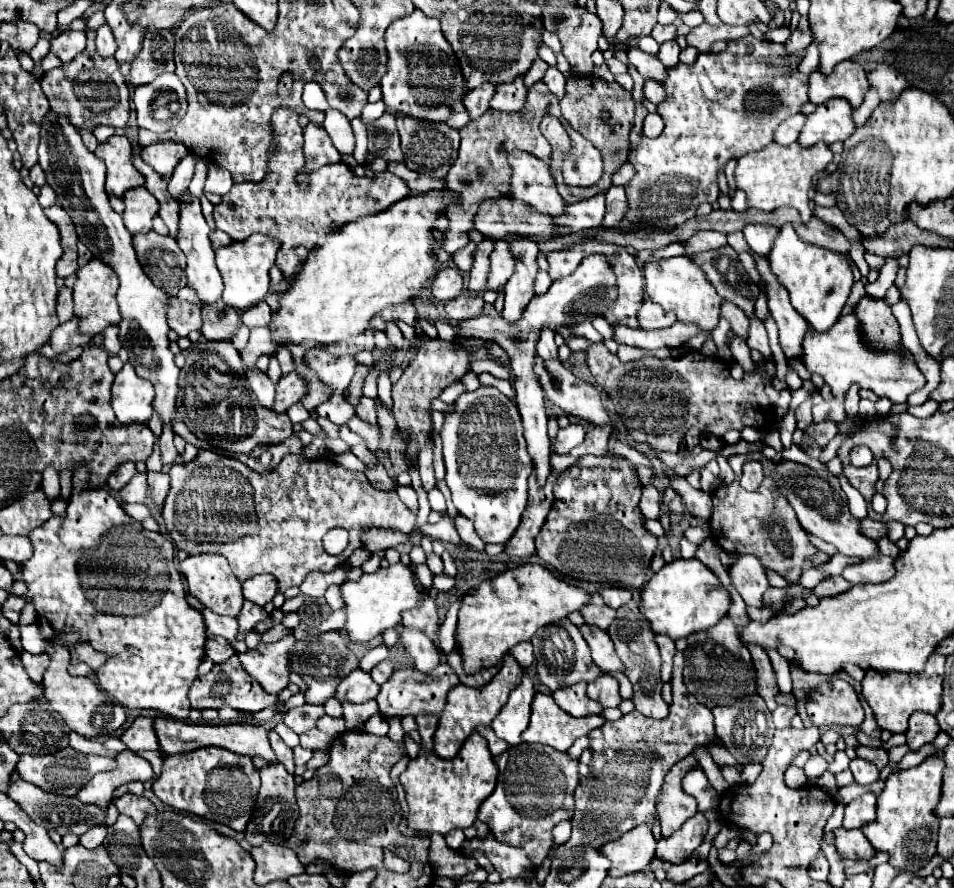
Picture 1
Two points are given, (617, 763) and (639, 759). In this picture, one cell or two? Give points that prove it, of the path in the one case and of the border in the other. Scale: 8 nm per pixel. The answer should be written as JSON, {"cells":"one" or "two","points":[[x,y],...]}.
{"cells":"one","points":[[628,758]]}

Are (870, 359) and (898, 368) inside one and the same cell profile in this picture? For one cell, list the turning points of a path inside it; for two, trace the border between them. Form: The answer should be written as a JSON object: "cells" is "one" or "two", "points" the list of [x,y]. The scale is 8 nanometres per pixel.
{"cells":"one","points":[[884,368]]}

